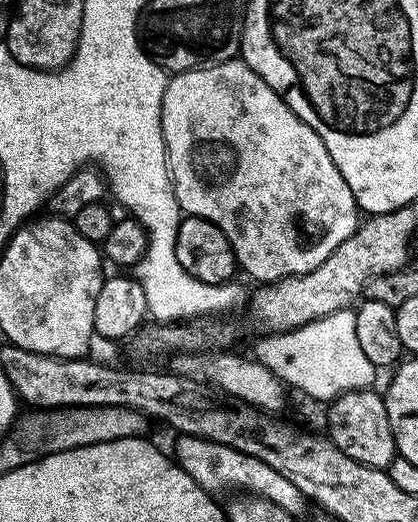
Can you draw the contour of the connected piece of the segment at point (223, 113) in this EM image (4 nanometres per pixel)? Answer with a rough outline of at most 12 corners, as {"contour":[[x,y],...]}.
{"contour":[[243,58],[173,74],[172,191],[257,284],[362,222]]}

